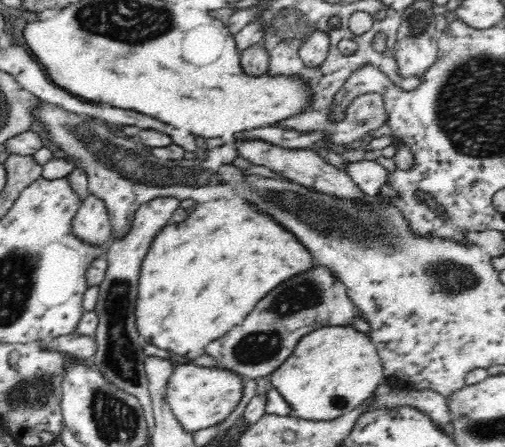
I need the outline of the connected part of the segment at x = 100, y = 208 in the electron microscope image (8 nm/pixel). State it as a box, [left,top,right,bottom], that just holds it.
[73,193,112,244]

